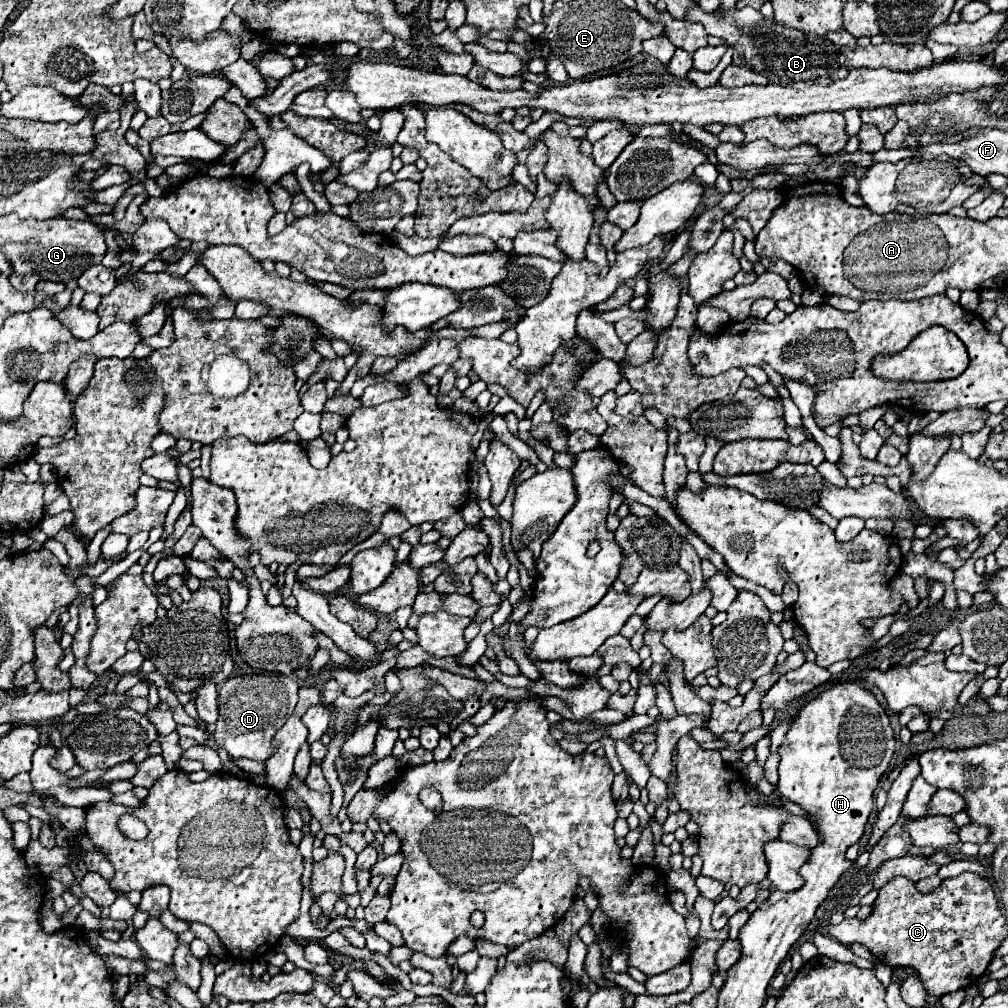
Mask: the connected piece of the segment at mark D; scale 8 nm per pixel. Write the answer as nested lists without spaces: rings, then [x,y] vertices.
[[[242,674],[228,678],[218,694],[220,718],[216,722],[214,740],[232,758],[248,758],[266,762],[274,752],[272,736],[292,716],[298,702],[298,680],[282,674]]]

